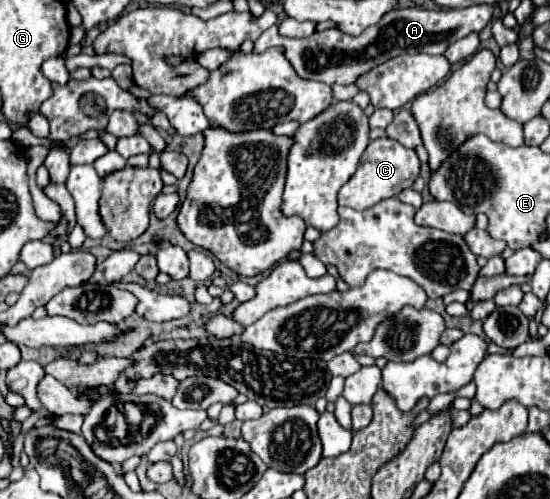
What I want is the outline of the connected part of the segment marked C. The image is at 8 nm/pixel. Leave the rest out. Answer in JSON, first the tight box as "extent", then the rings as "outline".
{"extent":[338,137,420,211],"outline":[[[388,137],[370,141],[370,145],[366,147],[358,171],[350,177],[350,181],[340,189],[338,193],[338,203],[352,207],[356,211],[366,211],[370,207],[374,207],[376,203],[398,195],[400,191],[412,187],[412,183],[416,181],[420,173],[420,161],[414,149],[408,149],[404,145],[400,145],[398,141],[392,141]]]}

